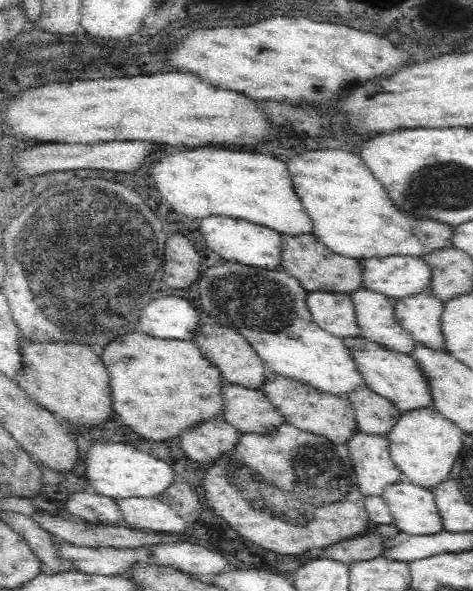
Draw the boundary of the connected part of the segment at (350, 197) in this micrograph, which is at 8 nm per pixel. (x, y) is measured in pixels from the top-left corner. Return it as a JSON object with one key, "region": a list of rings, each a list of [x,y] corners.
{"region":[[[320,149],[320,151],[304,151],[300,155],[294,155],[286,169],[292,177],[294,191],[301,208],[308,213],[314,227],[314,238],[334,253],[344,257],[353,257],[362,260],[368,257],[384,257],[385,254],[411,254],[414,257],[422,257],[424,253],[430,253],[434,249],[452,246],[453,227],[442,225],[436,221],[417,221],[414,216],[408,217],[400,213],[388,197],[384,197],[382,185],[364,169],[364,163],[360,157],[342,151],[342,149]]]}

